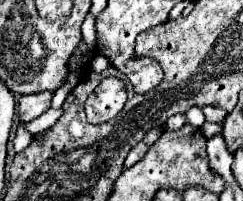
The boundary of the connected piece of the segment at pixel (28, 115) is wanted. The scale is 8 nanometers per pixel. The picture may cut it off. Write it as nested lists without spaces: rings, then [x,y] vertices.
[[[40,92],[40,94],[24,94],[18,102],[18,116],[20,122],[30,122],[44,114],[50,108],[52,92]]]

